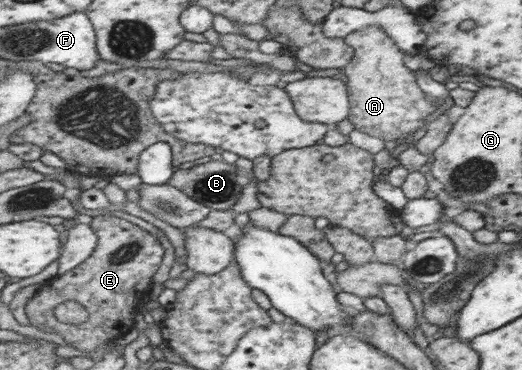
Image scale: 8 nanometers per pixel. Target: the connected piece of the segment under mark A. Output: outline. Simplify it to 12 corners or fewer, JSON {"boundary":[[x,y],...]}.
{"boundary":[[379,26],[343,37],[349,122],[383,140],[427,125],[435,101]]}

